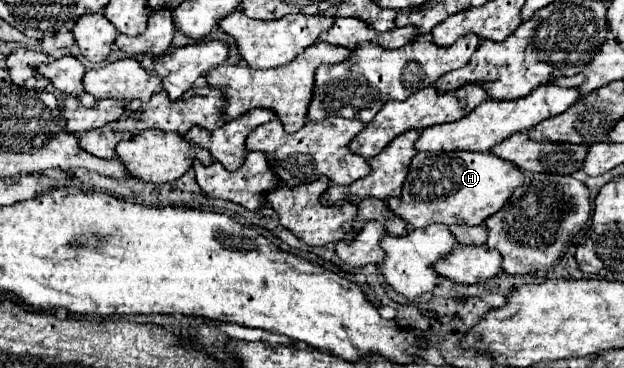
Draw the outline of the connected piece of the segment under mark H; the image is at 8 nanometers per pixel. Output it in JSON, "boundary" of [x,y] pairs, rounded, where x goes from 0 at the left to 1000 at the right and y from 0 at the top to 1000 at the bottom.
{"boundary":[[[670,413],[654,457],[641,538],[622,538],[622,565],[651,603],[654,625],[683,620],[689,609],[747,609],[769,614],[782,587],[798,576],[814,533],[833,505],[840,473],[811,435],[785,413]]]}

